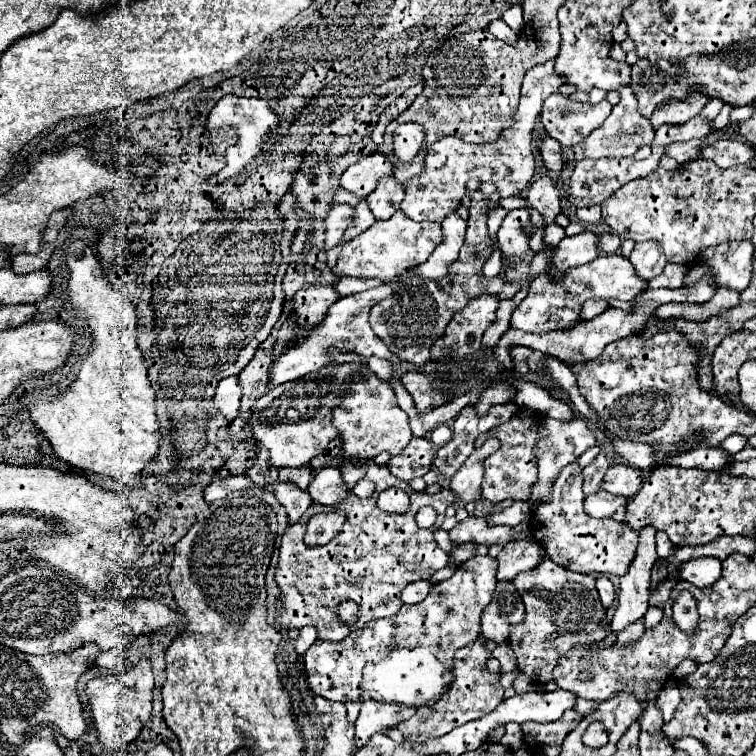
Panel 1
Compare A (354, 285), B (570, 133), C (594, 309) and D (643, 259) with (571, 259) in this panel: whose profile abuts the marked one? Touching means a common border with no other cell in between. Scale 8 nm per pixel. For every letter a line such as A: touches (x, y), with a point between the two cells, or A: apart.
A: apart
B: apart
C: apart
D: apart

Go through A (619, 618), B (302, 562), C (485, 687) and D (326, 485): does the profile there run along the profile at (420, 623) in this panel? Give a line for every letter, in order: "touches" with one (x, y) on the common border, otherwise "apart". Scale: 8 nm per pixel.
A: apart
B: touches (339, 639)
C: touches (452, 674)
D: apart

